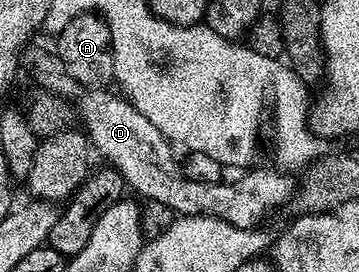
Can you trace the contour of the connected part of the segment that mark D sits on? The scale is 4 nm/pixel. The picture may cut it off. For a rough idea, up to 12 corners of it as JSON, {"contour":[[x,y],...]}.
{"contour":[[55,51],[27,53],[43,91],[80,96],[91,147],[145,201],[255,228],[294,180],[256,168],[194,182],[123,95],[84,90]]}

